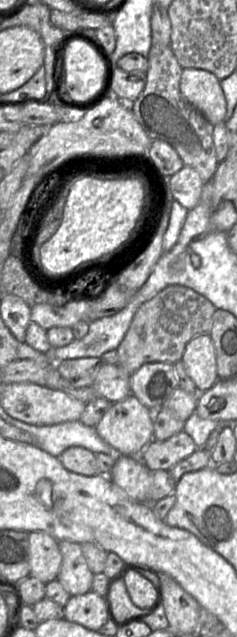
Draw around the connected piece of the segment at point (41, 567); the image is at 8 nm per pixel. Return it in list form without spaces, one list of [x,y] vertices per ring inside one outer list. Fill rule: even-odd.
[[[42,531],[30,532],[30,576],[47,584],[57,579],[61,564],[62,555],[59,548],[59,541]]]

